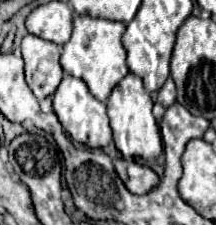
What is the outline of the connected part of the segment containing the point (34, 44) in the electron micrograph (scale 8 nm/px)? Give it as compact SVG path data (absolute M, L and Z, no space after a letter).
M27 34L21 42L21 52L25 60L25 78L37 100L51 96L63 80L63 68L59 64L61 46Z

